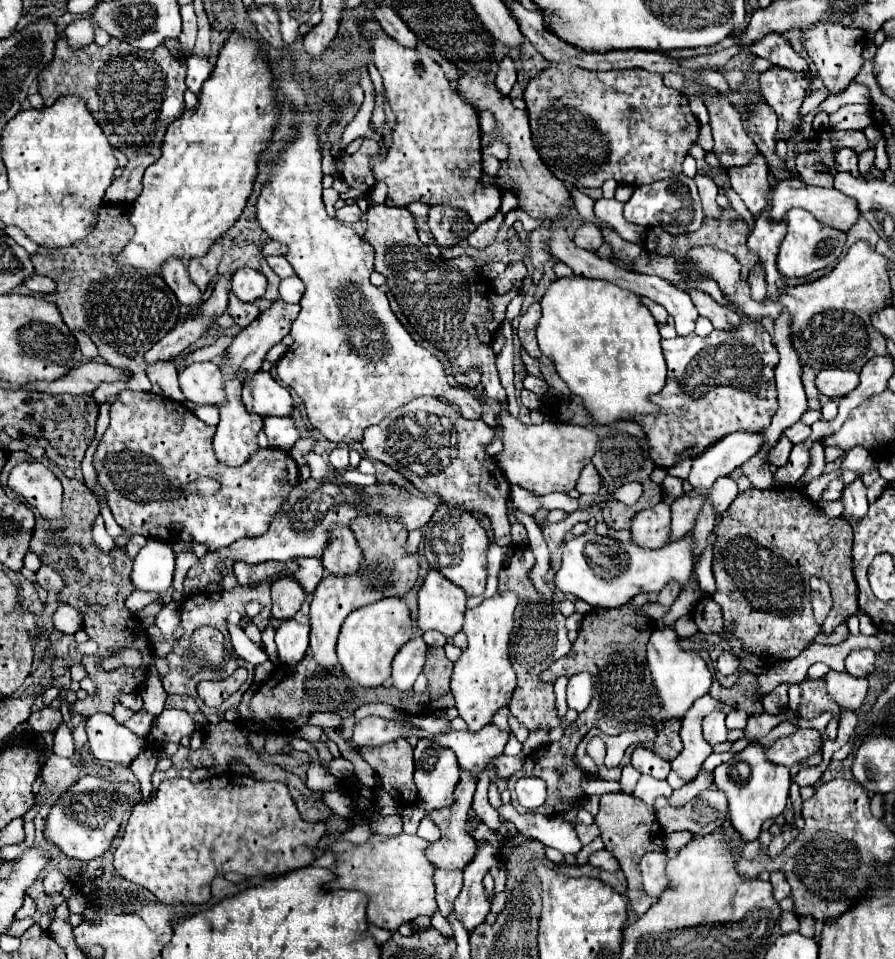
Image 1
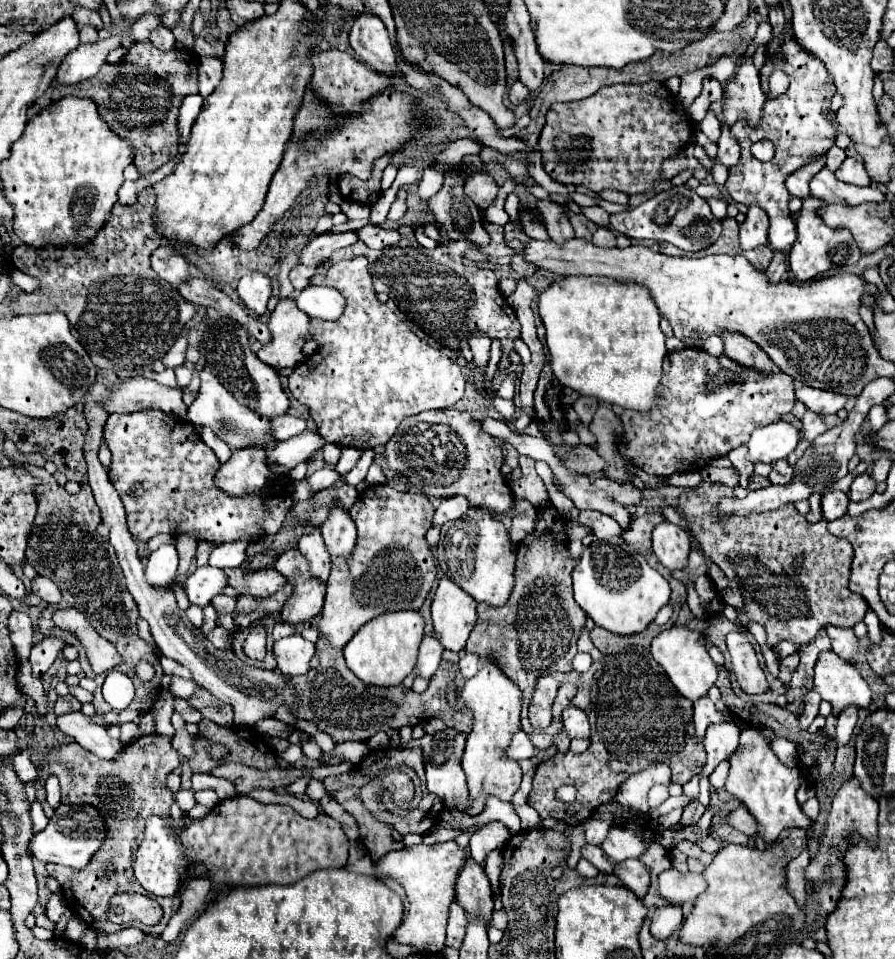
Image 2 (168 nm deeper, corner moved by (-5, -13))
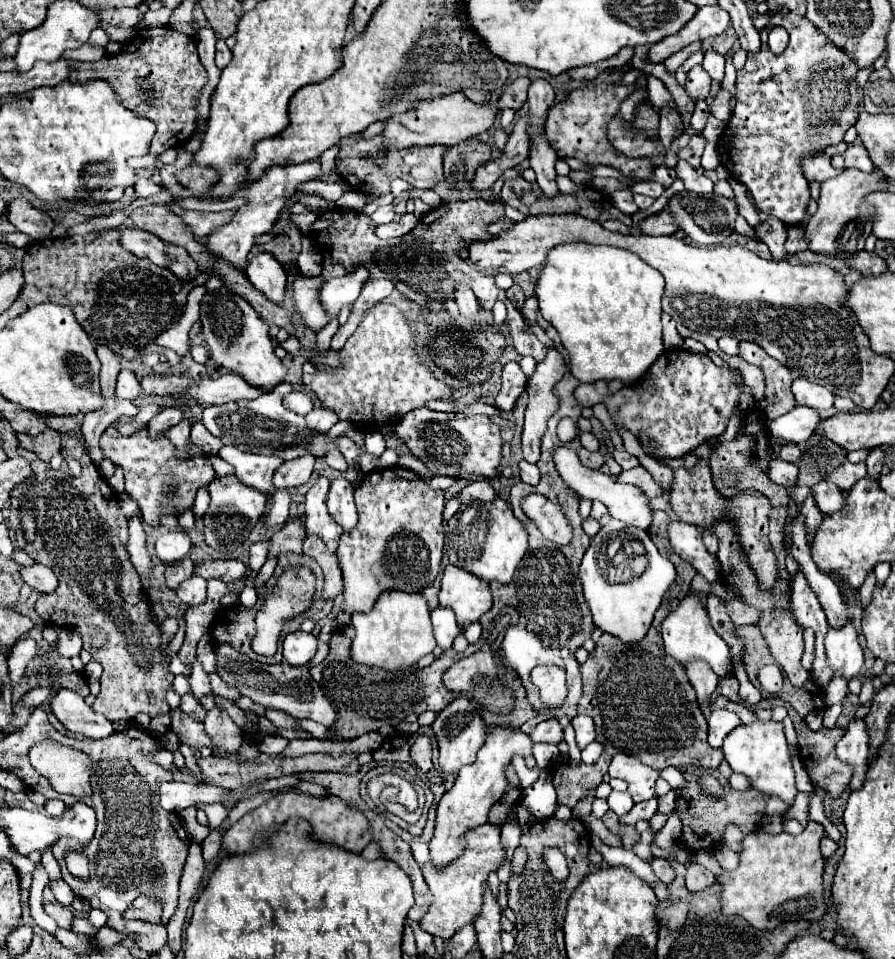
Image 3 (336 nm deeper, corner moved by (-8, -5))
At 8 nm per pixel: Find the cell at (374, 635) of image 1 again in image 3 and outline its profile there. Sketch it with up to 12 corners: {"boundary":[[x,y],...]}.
{"boundary":[[423,595],[351,617],[351,659],[395,671],[435,649]]}

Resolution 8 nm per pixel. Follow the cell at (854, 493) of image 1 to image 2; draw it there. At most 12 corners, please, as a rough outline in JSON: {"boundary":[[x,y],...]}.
{"boundary":[[862,473],[850,487],[850,499],[862,501],[876,493],[876,481]]}

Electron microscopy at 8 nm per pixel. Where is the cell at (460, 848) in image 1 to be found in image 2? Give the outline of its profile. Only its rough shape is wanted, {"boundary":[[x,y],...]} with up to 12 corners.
{"boundary":[[474,859],[456,883],[460,907],[490,925],[492,891]]}

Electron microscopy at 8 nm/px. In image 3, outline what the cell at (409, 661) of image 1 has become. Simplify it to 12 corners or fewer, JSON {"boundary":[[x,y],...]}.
{"boundary":[[447,607],[431,613],[437,647],[451,647],[461,633],[455,615]]}

